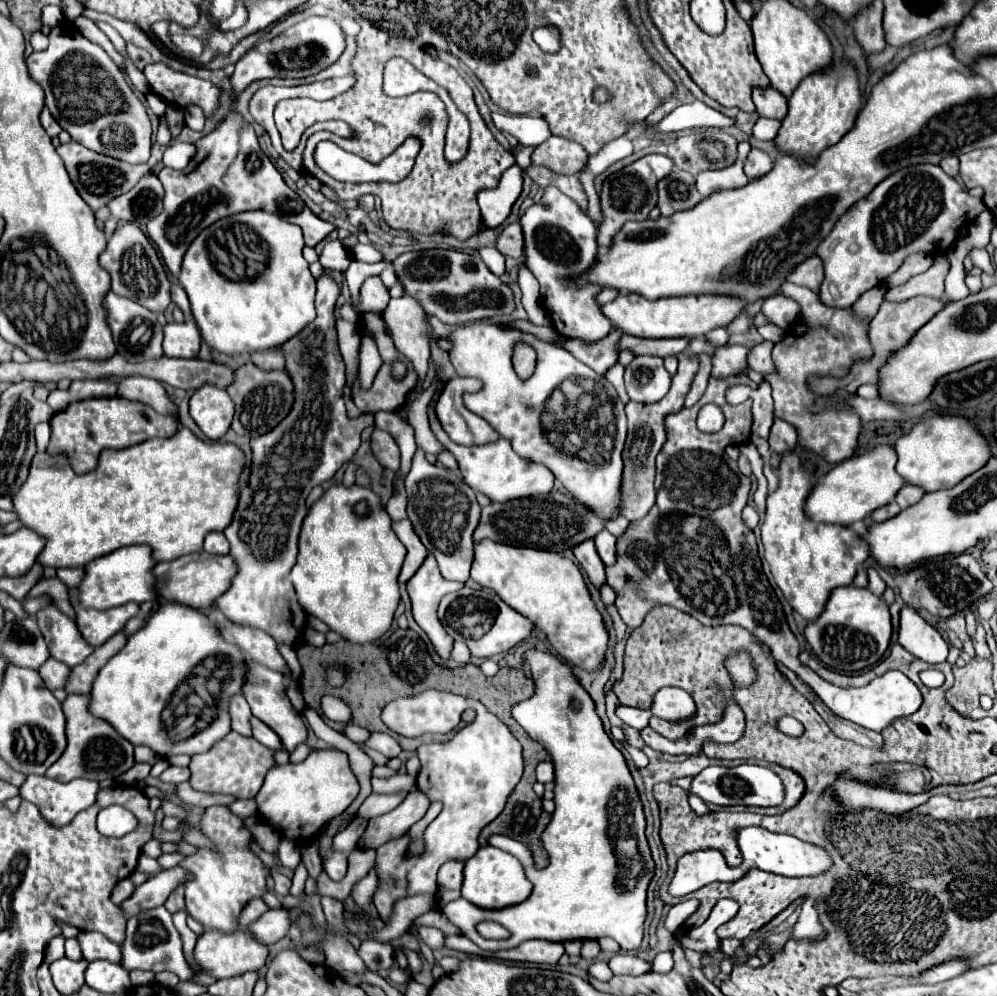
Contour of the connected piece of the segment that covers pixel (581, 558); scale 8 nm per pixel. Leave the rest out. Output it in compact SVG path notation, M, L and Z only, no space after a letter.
M584 541L584 545L576 545L574 555L576 555L578 563L582 565L582 569L588 573L590 583L596 589L600 589L606 581L606 573L604 573L604 563L594 549L594 541Z

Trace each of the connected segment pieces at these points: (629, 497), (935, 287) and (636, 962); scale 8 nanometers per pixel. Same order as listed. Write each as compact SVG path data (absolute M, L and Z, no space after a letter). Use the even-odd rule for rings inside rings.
M680 353L680 365L678 365L678 373L672 379L672 387L666 393L666 397L658 403L634 403L630 401L626 405L626 415L628 415L628 439L624 445L624 471L622 471L622 485L620 485L620 515L628 517L630 521L644 517L644 513L648 513L648 509L654 505L656 501L656 491L654 491L654 459L658 455L658 451L662 449L664 441L666 441L666 429L664 429L664 417L668 413L676 413L682 409L684 405L684 397L690 389L690 383L698 371L698 357L690 357Z
M940 255L940 257L936 257L934 265L928 271L912 277L908 283L904 283L900 287L888 289L884 299L888 299L888 301L906 301L906 299L918 297L918 295L940 299L944 295L944 277L946 277L946 273L948 273L948 257Z
M618 953L608 961L614 975L644 975L652 971L652 963L636 957L634 953Z

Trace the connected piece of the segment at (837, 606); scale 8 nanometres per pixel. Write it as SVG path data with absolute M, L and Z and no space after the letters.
M854 585L836 587L820 617L806 625L804 635L816 657L830 669L844 673L870 669L882 659L890 643L892 623L888 605L868 589L858 589Z

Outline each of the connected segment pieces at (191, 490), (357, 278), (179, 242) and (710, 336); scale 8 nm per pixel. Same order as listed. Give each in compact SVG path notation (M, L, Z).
M180 427L176 435L168 439L150 439L120 451L104 449L100 453L98 469L84 475L74 473L62 457L50 459L48 453L36 453L30 475L14 497L14 507L24 527L34 529L48 539L38 557L44 567L84 567L114 549L138 543L150 545L156 561L172 561L182 555L202 551L206 533L224 531L232 523L244 465L246 457L238 445L202 441L188 427Z
M353 259L345 272L345 279L351 293L351 303L355 304L359 301L360 287L364 280L370 276L379 275L383 270L391 266L391 262L381 261L367 264Z
M230 115L228 119L224 119L208 134L202 147L196 141L196 149L196 157L188 163L184 171L162 169L158 173L158 179L166 189L164 211L146 225L148 237L158 245L164 263L172 275L180 273L182 257L200 231L204 231L208 225L222 217L230 217L248 209L262 209L302 227L308 247L316 247L326 235L336 229L334 223L316 217L304 205L304 201L284 183L282 175L260 149L254 129L238 115Z
M720 327L720 329L714 329L714 331L706 333L704 339L706 339L710 345L714 345L714 347L722 347L722 345L726 345L726 341L728 341L728 333L726 333L724 327Z

